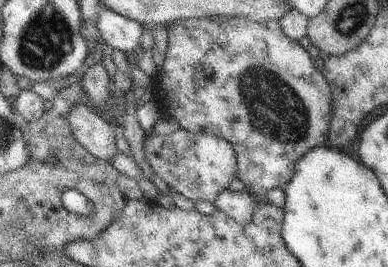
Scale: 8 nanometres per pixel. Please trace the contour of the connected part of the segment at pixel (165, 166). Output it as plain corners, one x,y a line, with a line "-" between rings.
182,128
170,135
147,134
150,138
145,157
161,185
173,187
178,193
191,199
195,206
211,208
215,199
226,189
237,174
235,147
212,134
186,131

